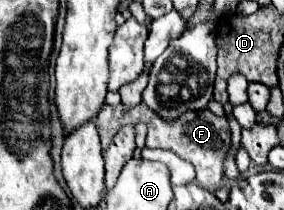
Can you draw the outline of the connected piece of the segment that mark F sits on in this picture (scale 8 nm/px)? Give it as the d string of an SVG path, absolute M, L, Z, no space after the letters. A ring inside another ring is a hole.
M208 108L202 112L186 112L174 122L166 122L154 116L148 122L148 148L164 148L178 154L182 160L196 168L196 182L206 190L216 190L222 186L224 178L224 158L230 148L230 126L226 118L214 116Z

